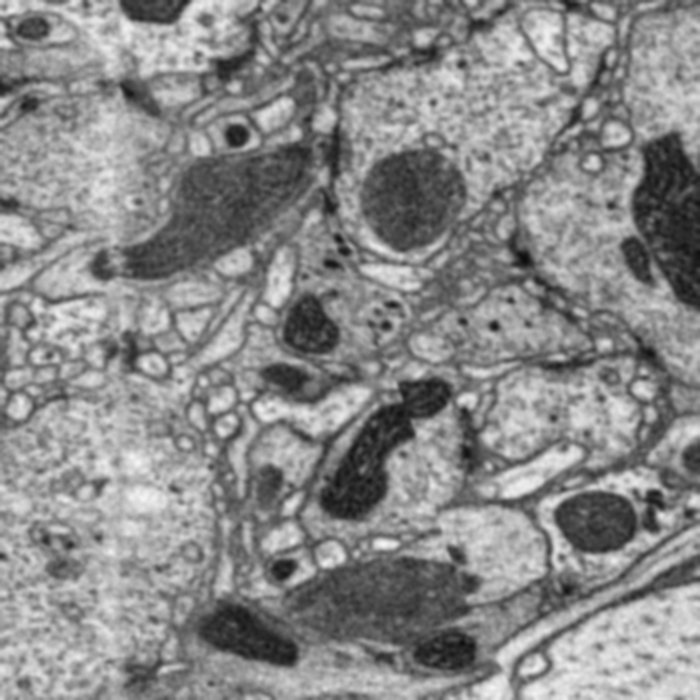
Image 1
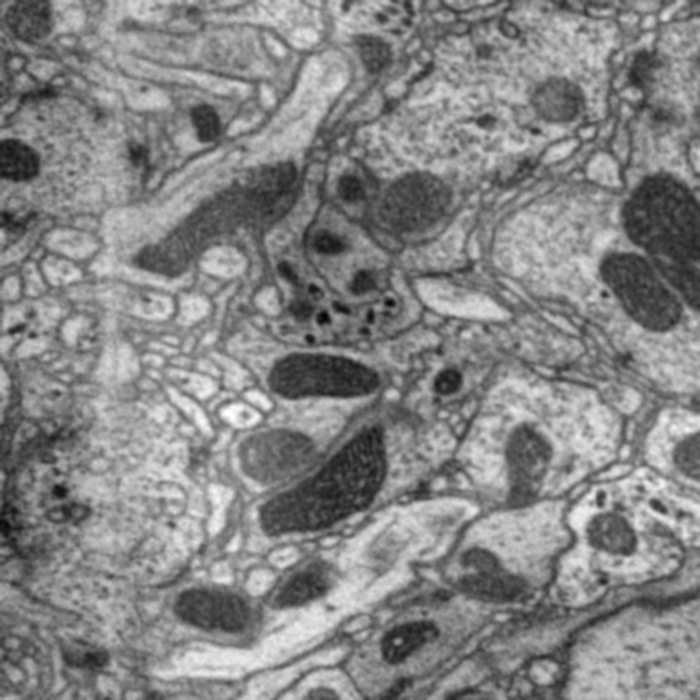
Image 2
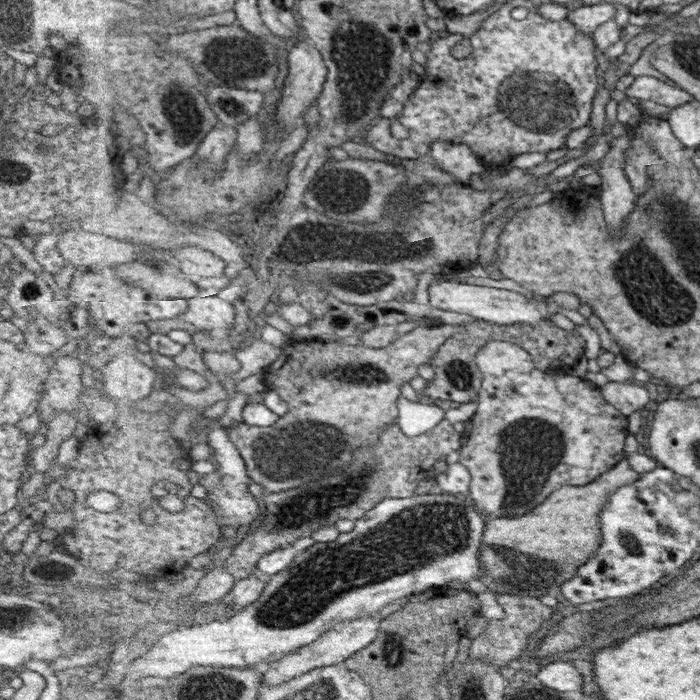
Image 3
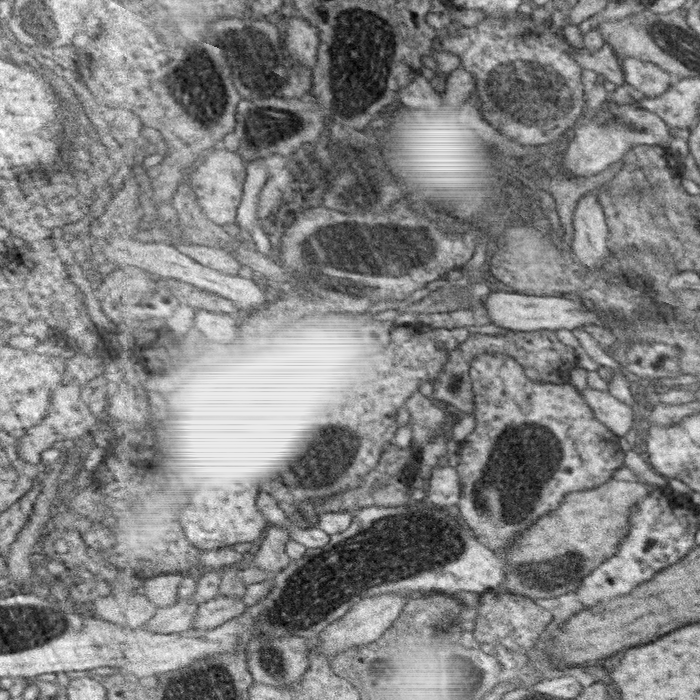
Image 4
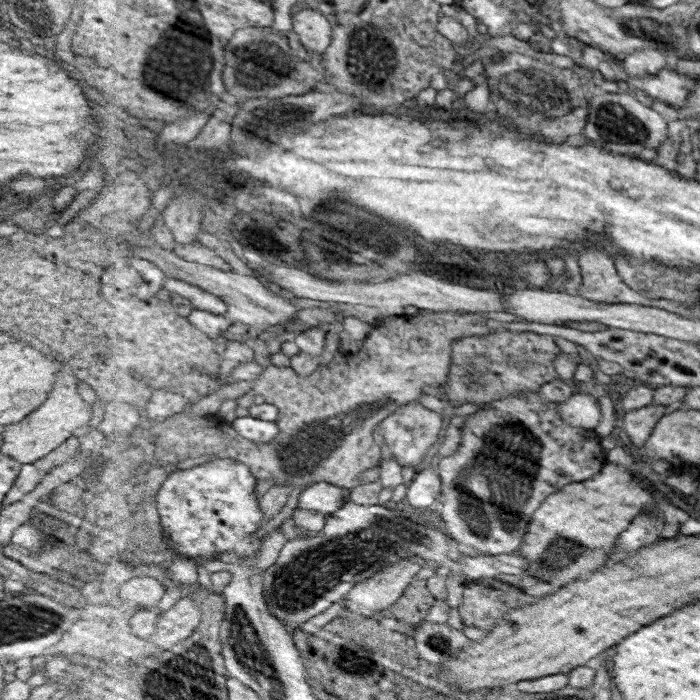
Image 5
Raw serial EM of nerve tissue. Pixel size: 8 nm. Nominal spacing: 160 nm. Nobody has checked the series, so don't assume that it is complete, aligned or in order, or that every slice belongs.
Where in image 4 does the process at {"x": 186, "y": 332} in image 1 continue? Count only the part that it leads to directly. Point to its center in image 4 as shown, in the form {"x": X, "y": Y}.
{"x": 220, "y": 328}

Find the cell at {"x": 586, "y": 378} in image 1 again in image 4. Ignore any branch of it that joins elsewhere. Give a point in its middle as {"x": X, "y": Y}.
{"x": 536, "y": 442}

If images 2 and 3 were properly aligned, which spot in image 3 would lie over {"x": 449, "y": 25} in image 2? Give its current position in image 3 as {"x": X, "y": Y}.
{"x": 438, "y": 27}

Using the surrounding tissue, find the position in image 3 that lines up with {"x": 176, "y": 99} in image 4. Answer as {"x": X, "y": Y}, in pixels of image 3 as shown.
{"x": 154, "y": 96}

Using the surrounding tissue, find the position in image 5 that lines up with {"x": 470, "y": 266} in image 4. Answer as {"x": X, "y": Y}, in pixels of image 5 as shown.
{"x": 459, "y": 261}

